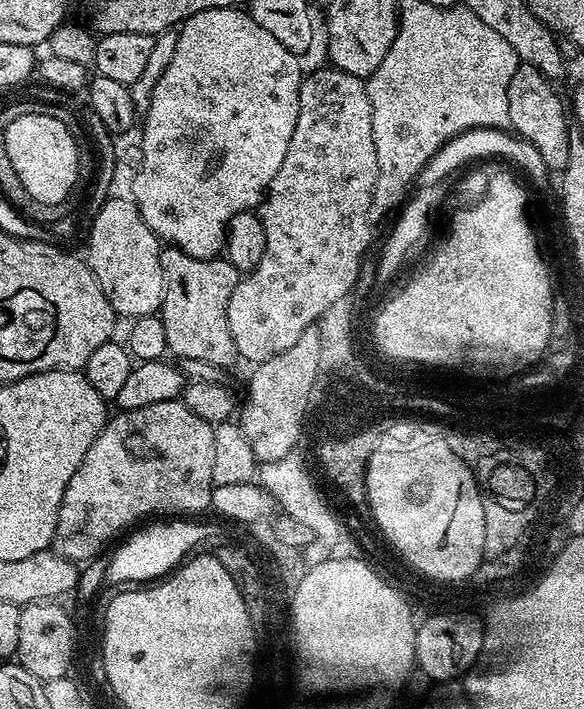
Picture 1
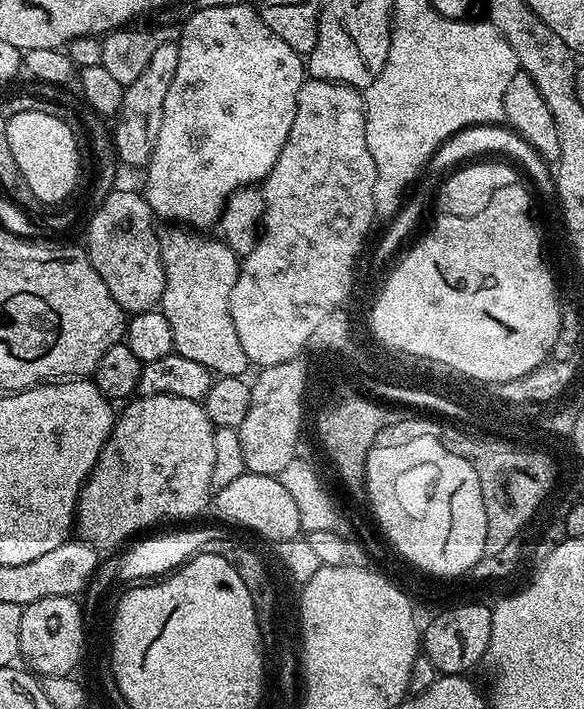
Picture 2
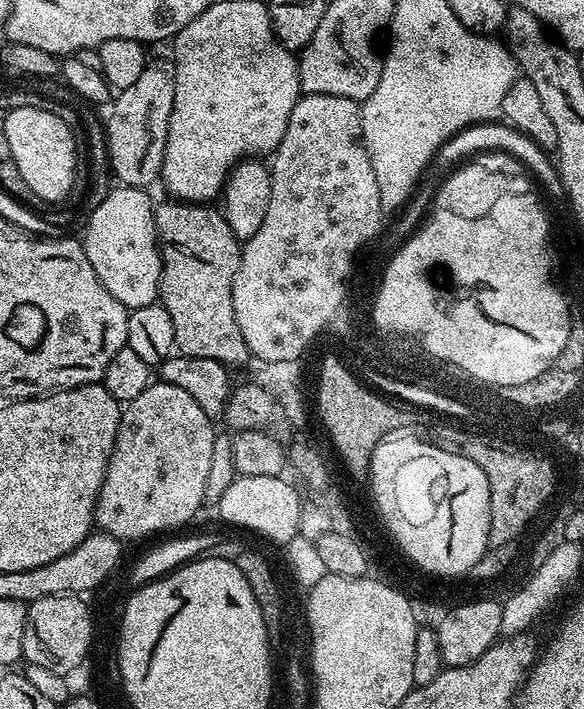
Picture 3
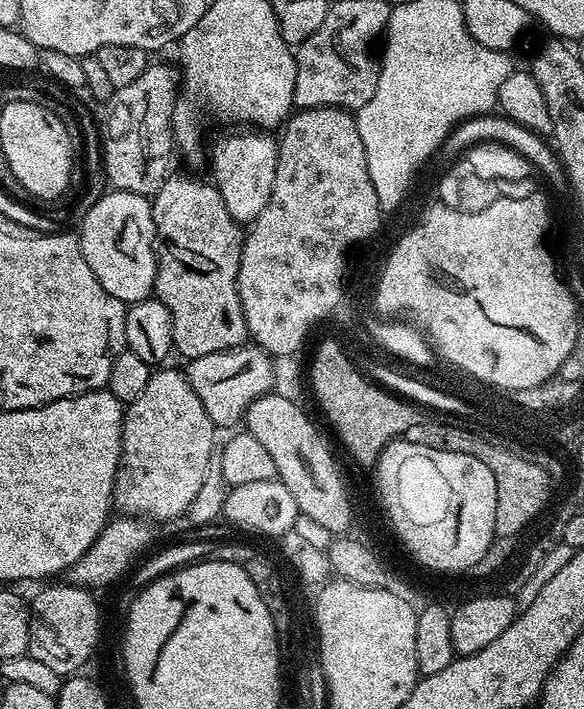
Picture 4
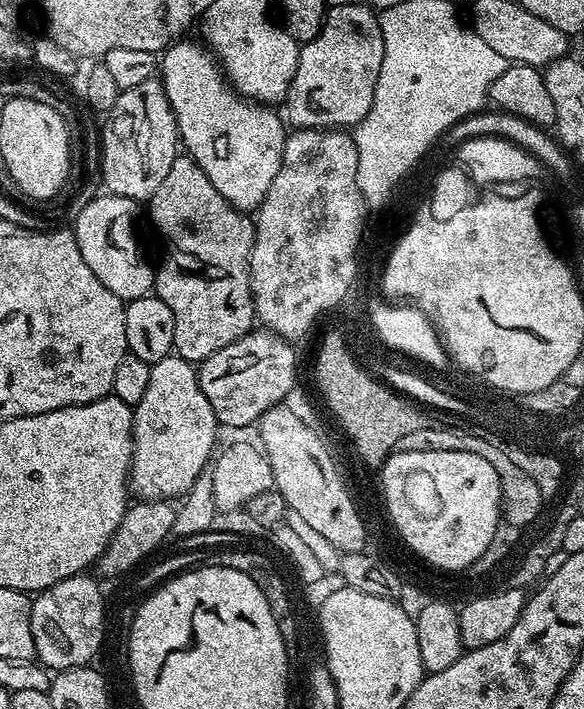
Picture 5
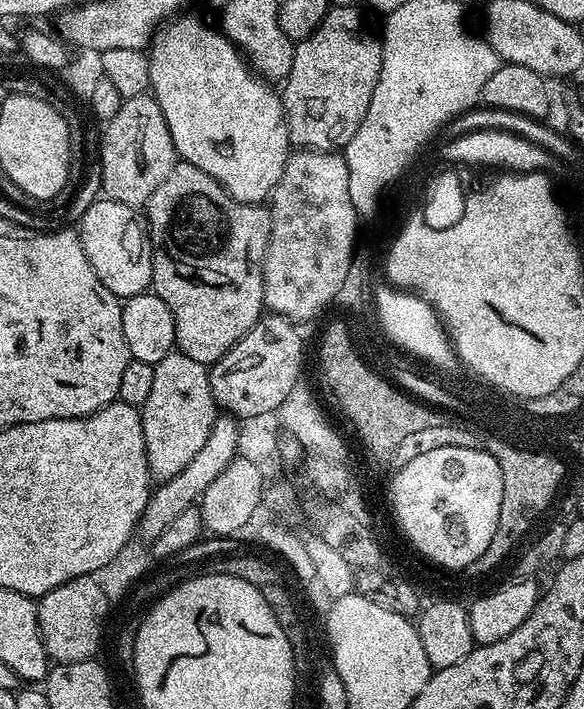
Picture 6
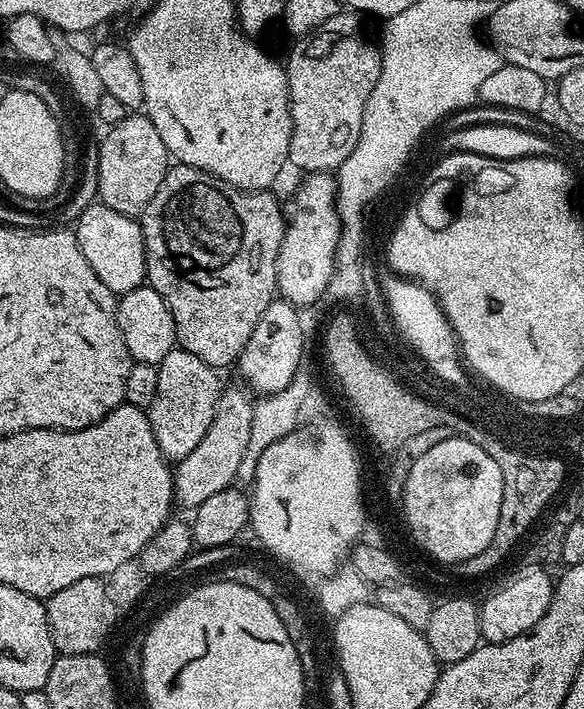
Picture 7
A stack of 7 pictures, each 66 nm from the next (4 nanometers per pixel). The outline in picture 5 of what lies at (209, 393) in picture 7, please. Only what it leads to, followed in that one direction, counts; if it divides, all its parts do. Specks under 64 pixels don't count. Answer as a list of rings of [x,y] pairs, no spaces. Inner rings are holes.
[[[170,354],[152,365],[150,386],[146,386],[142,402],[132,408],[131,491],[144,502],[172,502],[183,497],[209,467],[217,447],[216,431],[216,415],[202,394],[193,361]]]

